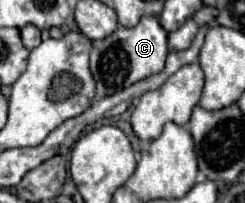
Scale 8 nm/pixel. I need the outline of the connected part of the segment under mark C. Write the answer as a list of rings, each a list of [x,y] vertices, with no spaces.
[[[144,16],[138,26],[124,28],[118,26],[108,38],[92,42],[90,52],[90,70],[96,82],[96,98],[112,96],[152,74],[162,72],[164,60],[168,54],[168,42],[166,42],[166,30],[160,26],[156,16]]]

